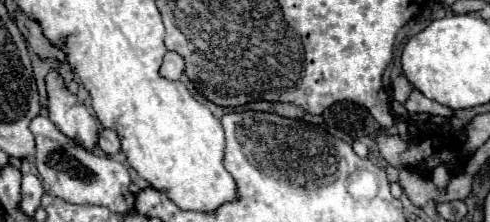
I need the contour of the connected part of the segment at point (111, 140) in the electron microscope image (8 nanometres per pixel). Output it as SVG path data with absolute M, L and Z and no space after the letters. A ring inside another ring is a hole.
M104 129L102 135L100 135L100 141L98 141L100 149L106 153L106 155L116 155L120 151L120 141L118 141L118 135L110 129Z

